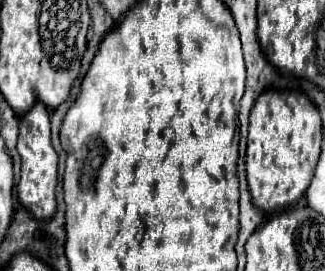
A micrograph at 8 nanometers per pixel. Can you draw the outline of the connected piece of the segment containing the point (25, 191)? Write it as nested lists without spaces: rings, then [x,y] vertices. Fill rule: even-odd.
[[[41,103],[33,105],[29,113],[21,117],[17,151],[21,155],[21,177],[17,185],[19,201],[25,209],[29,209],[39,219],[49,219],[55,213],[55,187],[57,187],[57,153],[51,145],[49,133],[49,109]]]

